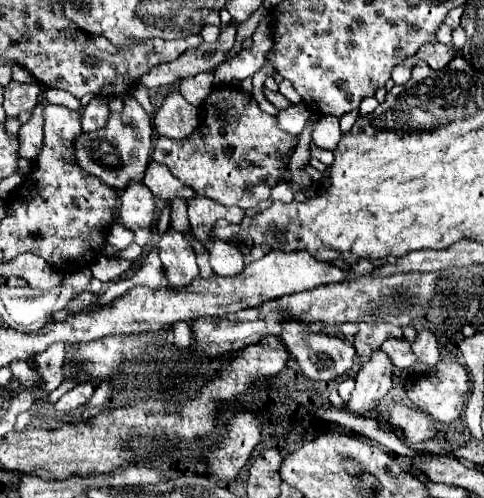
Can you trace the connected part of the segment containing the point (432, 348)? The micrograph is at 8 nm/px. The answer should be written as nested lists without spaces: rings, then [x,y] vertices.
[[[424,330],[424,332],[418,332],[414,344],[412,344],[412,350],[416,352],[418,360],[422,364],[430,368],[434,368],[440,360],[440,354],[438,354],[438,342],[436,342],[436,334],[432,334],[430,330]]]

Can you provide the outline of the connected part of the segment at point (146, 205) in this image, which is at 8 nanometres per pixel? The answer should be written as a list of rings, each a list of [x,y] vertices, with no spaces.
[[[130,182],[120,194],[116,222],[134,232],[134,242],[140,246],[152,244],[152,224],[156,202],[152,192],[142,182]]]

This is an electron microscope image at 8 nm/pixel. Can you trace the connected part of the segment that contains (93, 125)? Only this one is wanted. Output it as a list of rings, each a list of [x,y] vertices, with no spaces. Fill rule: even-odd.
[[[96,96],[90,100],[90,104],[82,110],[82,130],[86,132],[92,132],[92,130],[98,130],[102,126],[106,126],[106,120],[108,120],[108,100],[102,98],[102,96]]]

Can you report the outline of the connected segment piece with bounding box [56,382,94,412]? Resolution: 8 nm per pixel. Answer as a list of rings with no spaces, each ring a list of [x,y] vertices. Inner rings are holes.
[[[82,382],[82,384],[74,386],[68,394],[64,394],[64,396],[56,402],[56,410],[58,410],[58,412],[66,412],[66,410],[72,410],[72,408],[76,408],[76,406],[88,404],[92,392],[94,392],[94,386],[92,386],[90,382]]]

